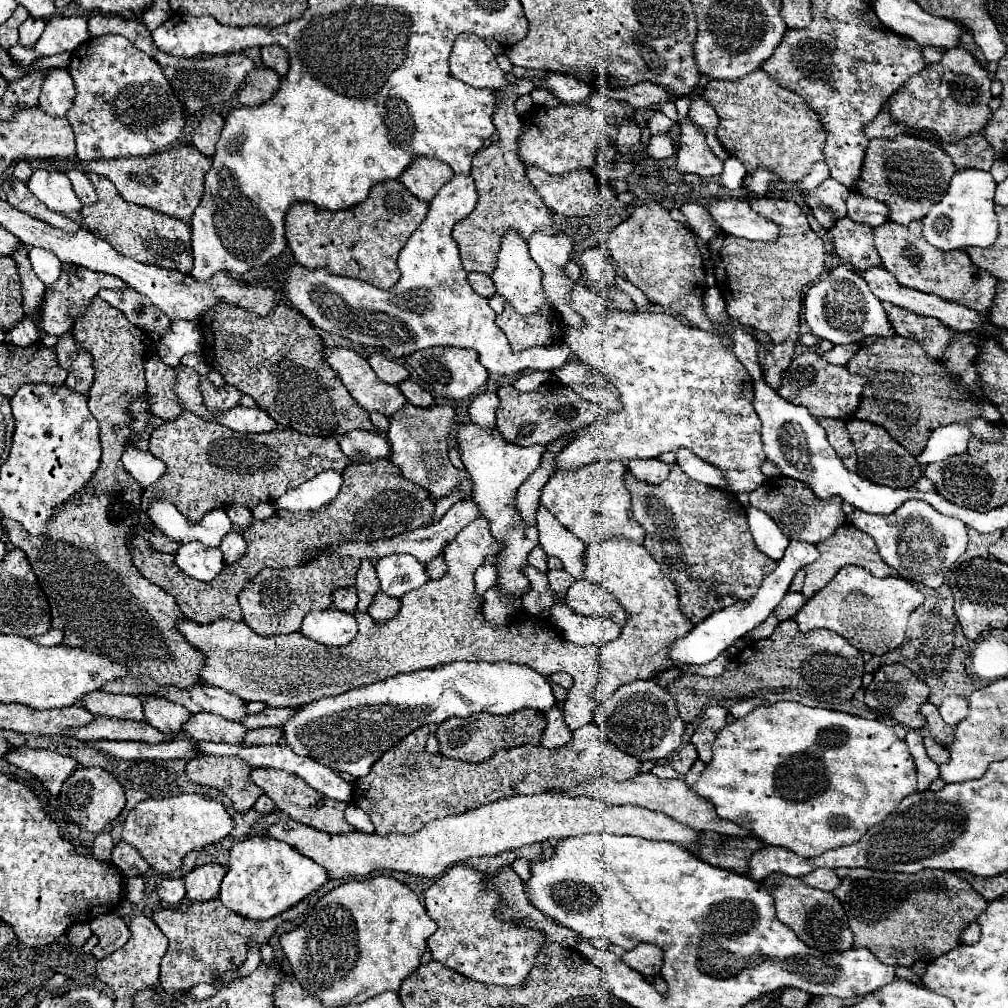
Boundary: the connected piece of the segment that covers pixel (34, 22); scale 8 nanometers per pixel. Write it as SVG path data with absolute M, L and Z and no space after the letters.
M32 16L26 18L20 26L20 44L32 46L40 38L40 34L44 32L44 26L46 26L46 22L42 18L32 18Z

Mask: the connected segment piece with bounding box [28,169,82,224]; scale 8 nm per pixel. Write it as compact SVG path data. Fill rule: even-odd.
M36 169L32 178L28 180L28 188L50 210L60 212L66 218L76 220L78 224L82 222L82 216L80 216L82 204L76 198L66 174L54 172L54 170Z

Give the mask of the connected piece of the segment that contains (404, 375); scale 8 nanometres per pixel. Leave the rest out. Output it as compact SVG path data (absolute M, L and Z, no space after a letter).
M372 354L372 356L368 356L368 364L370 364L370 368L376 372L376 376L378 376L382 382L386 382L386 384L398 386L400 382L404 382L404 380L410 378L410 374L408 374L408 370L406 370L404 366L392 362L392 360L388 360L388 358L384 358L382 354Z

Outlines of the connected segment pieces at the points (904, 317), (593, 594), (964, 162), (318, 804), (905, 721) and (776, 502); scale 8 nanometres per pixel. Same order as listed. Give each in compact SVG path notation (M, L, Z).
M888 306L888 320L898 336L918 340L922 348L936 360L942 358L946 346L950 344L950 328L940 324L936 318L920 316L902 306Z
M576 580L566 592L566 604L576 614L592 616L592 618L608 618L616 622L620 628L628 620L628 614L618 604L618 600L606 588L594 582Z
M918 132L922 134L922 138L938 144L954 162L956 170L966 170L966 168L976 168L976 170L990 170L996 152L990 146L990 142L984 138L984 134L970 134L966 138L962 138L960 142L940 142L940 138L936 134L928 134L928 132Z
M256 768L252 770L252 780L264 790L266 796L270 796L276 804L276 808L284 814L288 814L292 820L302 822L310 828L316 828L320 832L328 832L328 834L348 834L354 828L344 820L344 810L346 810L346 802L340 800L332 800L322 796L318 790L312 790L302 778L288 774L288 772L278 772L272 768Z
M888 664L888 666L882 666L874 672L874 680L866 688L864 702L874 712L878 712L882 716L890 716L890 718L902 722L902 726L906 726L906 728L918 730L924 726L920 706L928 700L928 696L930 696L930 688L924 682L920 682L914 672L910 672L902 664Z
M782 476L770 478L758 490L750 492L748 498L750 498L750 506L764 510L790 540L818 544L830 538L836 532L836 528L846 524L840 498L832 498L832 502L818 502L818 498L814 498L814 494L810 494L810 490L802 486L802 482L792 482L790 478L782 478Z

